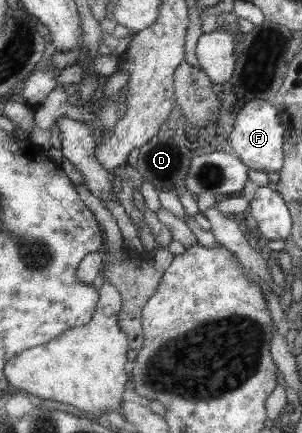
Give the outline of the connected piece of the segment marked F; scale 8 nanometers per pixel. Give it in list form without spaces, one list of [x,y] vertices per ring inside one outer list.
[[[253,100],[241,109],[235,118],[233,129],[228,134],[230,152],[235,155],[248,170],[263,173],[279,172],[283,164],[282,149],[285,126],[282,125],[277,109],[266,100]]]

